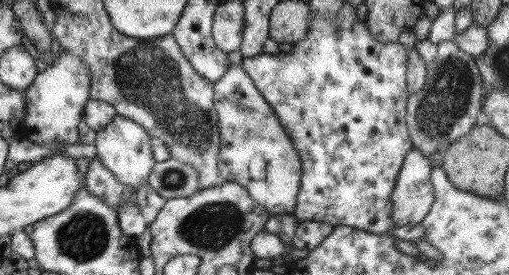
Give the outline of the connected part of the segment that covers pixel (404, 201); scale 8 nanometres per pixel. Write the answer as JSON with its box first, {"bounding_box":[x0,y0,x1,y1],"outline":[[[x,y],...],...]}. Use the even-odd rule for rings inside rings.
{"bounding_box":[391,148,433,227],"outline":[[[411,148],[404,155],[402,166],[400,167],[395,187],[391,198],[391,217],[393,227],[403,227],[403,225],[417,225],[421,223],[423,217],[428,212],[433,203],[433,188],[430,182],[431,158],[425,158],[418,149]]]}

